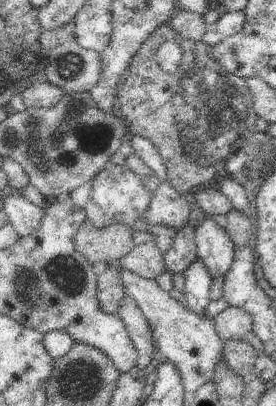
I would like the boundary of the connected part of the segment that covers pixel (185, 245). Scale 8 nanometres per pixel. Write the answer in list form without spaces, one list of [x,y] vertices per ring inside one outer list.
[[[195,222],[180,228],[174,238],[174,242],[164,254],[165,268],[172,275],[176,272],[184,273],[186,268],[197,258],[197,246],[195,242]]]

